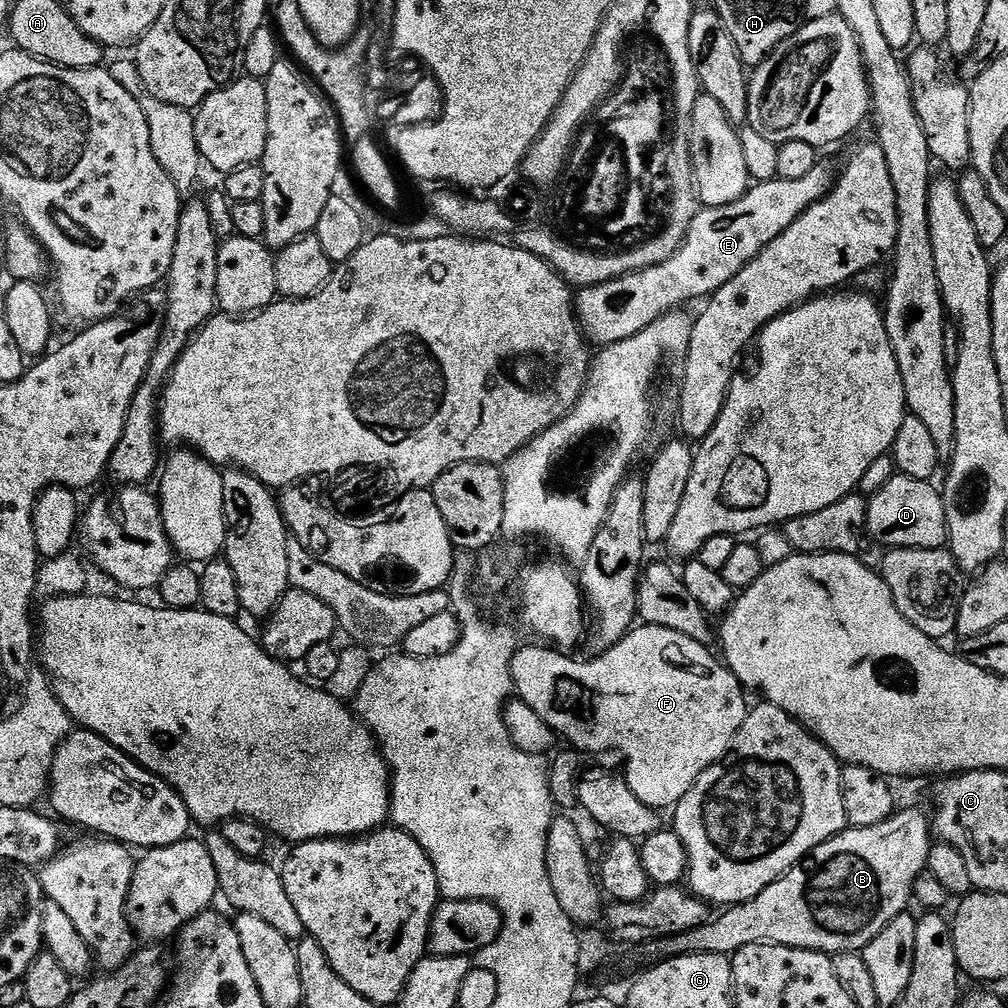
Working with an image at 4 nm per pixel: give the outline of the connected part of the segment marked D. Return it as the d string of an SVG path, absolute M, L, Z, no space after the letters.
M892 474L892 477L873 496L867 497L868 513L865 520L868 523L869 536L888 550L893 548L944 548L948 543L946 510L941 489L937 485L935 488L934 485L935 483L927 480Z

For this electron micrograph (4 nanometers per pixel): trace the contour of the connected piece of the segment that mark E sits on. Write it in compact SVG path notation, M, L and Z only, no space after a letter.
M818 162L814 170L810 170L810 174L802 178L777 178L770 182L753 183L748 192L742 194L738 202L730 202L730 206L701 207L690 222L683 242L678 246L678 250L674 250L674 254L670 254L670 258L649 268L627 272L626 275L614 278L610 282L591 284L589 288L579 289L575 293L576 321L580 324L585 341L592 346L607 346L622 342L626 338L634 338L634 334L646 330L646 326L650 326L668 312L683 309L688 306L684 304L690 303L691 300L703 301L711 296L722 286L726 286L726 282L730 282L730 278L734 278L738 270L742 270L762 250L766 250L766 246L770 246L770 242L774 242L778 234L790 230L790 226L794 226L794 222L798 222L798 218L806 210L810 210L810 206L817 204L832 191L833 183L834 172L831 172L824 162Z

